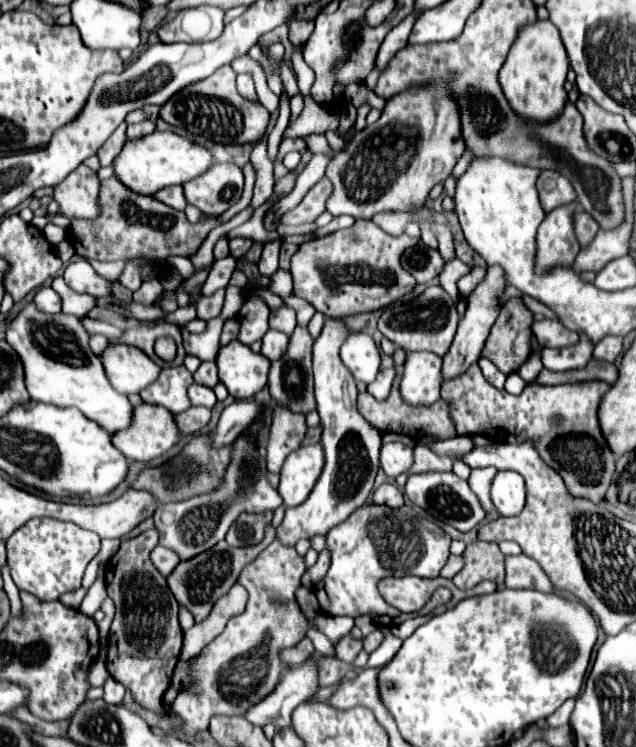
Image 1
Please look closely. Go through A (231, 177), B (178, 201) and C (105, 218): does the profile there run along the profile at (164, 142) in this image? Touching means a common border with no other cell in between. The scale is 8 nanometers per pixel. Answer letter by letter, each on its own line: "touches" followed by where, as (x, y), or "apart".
A: touches (198, 175)
B: touches (167, 186)
C: touches (128, 187)

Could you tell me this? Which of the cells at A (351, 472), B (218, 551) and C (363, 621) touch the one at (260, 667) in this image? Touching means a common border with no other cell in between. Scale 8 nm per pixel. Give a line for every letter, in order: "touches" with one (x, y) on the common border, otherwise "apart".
A: touches (284, 544)
B: touches (251, 560)
C: apart

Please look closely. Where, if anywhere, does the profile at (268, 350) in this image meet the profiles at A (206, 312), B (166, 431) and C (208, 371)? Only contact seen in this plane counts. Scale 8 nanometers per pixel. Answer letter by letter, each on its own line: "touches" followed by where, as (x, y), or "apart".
A: apart
B: apart
C: apart

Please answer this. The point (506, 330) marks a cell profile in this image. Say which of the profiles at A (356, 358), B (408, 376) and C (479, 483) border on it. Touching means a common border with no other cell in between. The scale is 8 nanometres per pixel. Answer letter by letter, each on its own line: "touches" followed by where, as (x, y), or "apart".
A: apart
B: apart
C: apart

